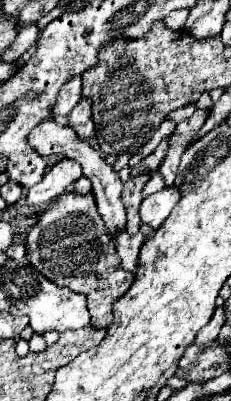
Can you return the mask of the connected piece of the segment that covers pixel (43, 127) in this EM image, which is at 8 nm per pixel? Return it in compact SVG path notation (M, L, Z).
M54 120L40 122L40 126L36 126L36 130L32 130L32 138L28 138L28 140L38 150L38 154L50 156L50 154L58 154L60 152L60 154L76 160L82 166L84 176L90 178L90 182L92 182L92 194L96 198L98 212L104 218L104 222L108 226L108 232L116 240L116 232L126 228L126 210L124 210L122 196L120 196L122 194L122 180L120 180L118 172L114 172L114 168L86 140L80 140L74 130L70 130L68 126L58 126Z

